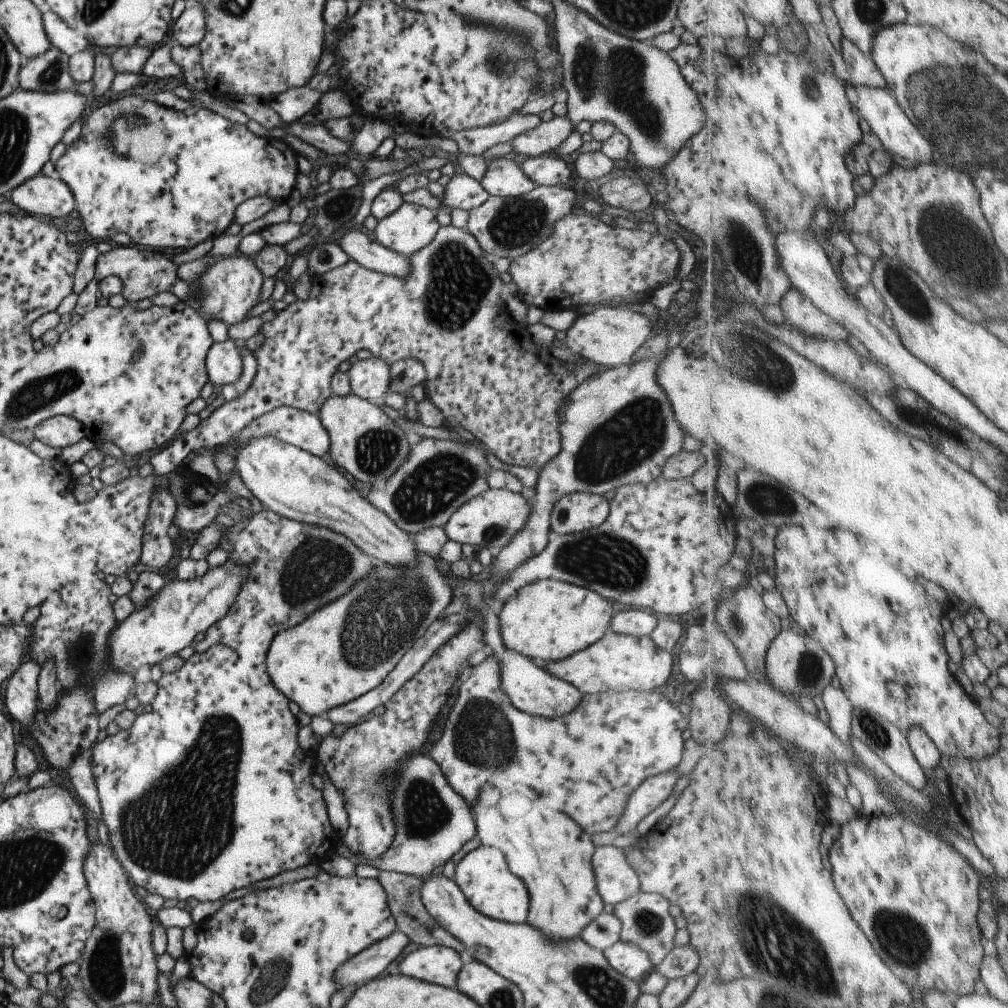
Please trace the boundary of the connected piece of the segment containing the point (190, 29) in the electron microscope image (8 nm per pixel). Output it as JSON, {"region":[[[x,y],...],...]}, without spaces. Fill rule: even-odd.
{"region":[[[201,3],[186,8],[180,14],[180,18],[172,23],[170,36],[176,44],[188,48],[188,46],[199,46],[205,31],[204,6]]]}

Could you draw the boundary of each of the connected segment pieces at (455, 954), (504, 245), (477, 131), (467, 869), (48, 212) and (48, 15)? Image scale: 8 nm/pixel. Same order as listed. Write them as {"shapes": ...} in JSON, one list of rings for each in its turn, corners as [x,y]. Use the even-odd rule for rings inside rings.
{"shapes":[[[[421,946],[400,962],[399,970],[406,976],[456,989],[458,973],[465,964],[465,958],[455,948]]],[[[538,186],[532,192],[516,198],[491,196],[478,208],[469,210],[467,229],[480,243],[488,256],[518,258],[550,236],[553,226],[566,215],[577,211],[574,207],[576,192],[558,186]]],[[[513,115],[508,120],[493,126],[478,127],[460,132],[440,132],[438,136],[457,142],[459,150],[465,154],[482,155],[496,144],[511,142],[518,134],[533,130],[542,124],[540,115]]],[[[480,845],[468,852],[456,863],[455,877],[454,882],[478,912],[504,922],[522,923],[526,920],[530,908],[526,884],[509,869],[505,854],[498,847]]],[[[41,172],[33,176],[30,180],[23,182],[10,192],[10,200],[22,208],[24,212],[31,215],[42,215],[61,219],[72,212],[75,208],[75,200],[68,185],[58,177],[47,177]]],[[[48,10],[43,14],[43,24],[51,44],[67,55],[88,50],[88,42],[82,36],[76,36],[74,30],[54,12]]]]}

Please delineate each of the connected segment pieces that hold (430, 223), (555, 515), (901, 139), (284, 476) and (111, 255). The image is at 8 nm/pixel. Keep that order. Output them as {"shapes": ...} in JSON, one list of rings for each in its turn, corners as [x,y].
{"shapes":[[[[403,202],[394,212],[378,221],[375,234],[383,247],[409,257],[430,244],[439,227],[434,210]]],[[[589,492],[565,494],[554,505],[549,525],[560,535],[579,533],[600,526],[609,515],[609,502],[604,495]]],[[[859,85],[858,108],[861,116],[871,125],[875,134],[882,140],[884,148],[898,156],[904,157],[915,166],[932,163],[935,160],[935,148],[930,144],[930,139],[924,136],[921,128],[912,119],[912,115],[906,112],[890,87],[873,87]]],[[[260,437],[239,449],[235,463],[242,482],[268,511],[298,523],[332,529],[349,538],[374,562],[406,568],[419,563],[418,550],[408,542],[408,534],[360,496],[348,479],[322,457],[274,437]]],[[[113,244],[109,252],[99,254],[93,278],[100,282],[104,277],[117,276],[123,282],[121,294],[128,303],[136,304],[142,299],[151,299],[160,292],[170,291],[172,284],[178,280],[177,268],[178,265],[164,253],[139,250],[134,244]]]]}

